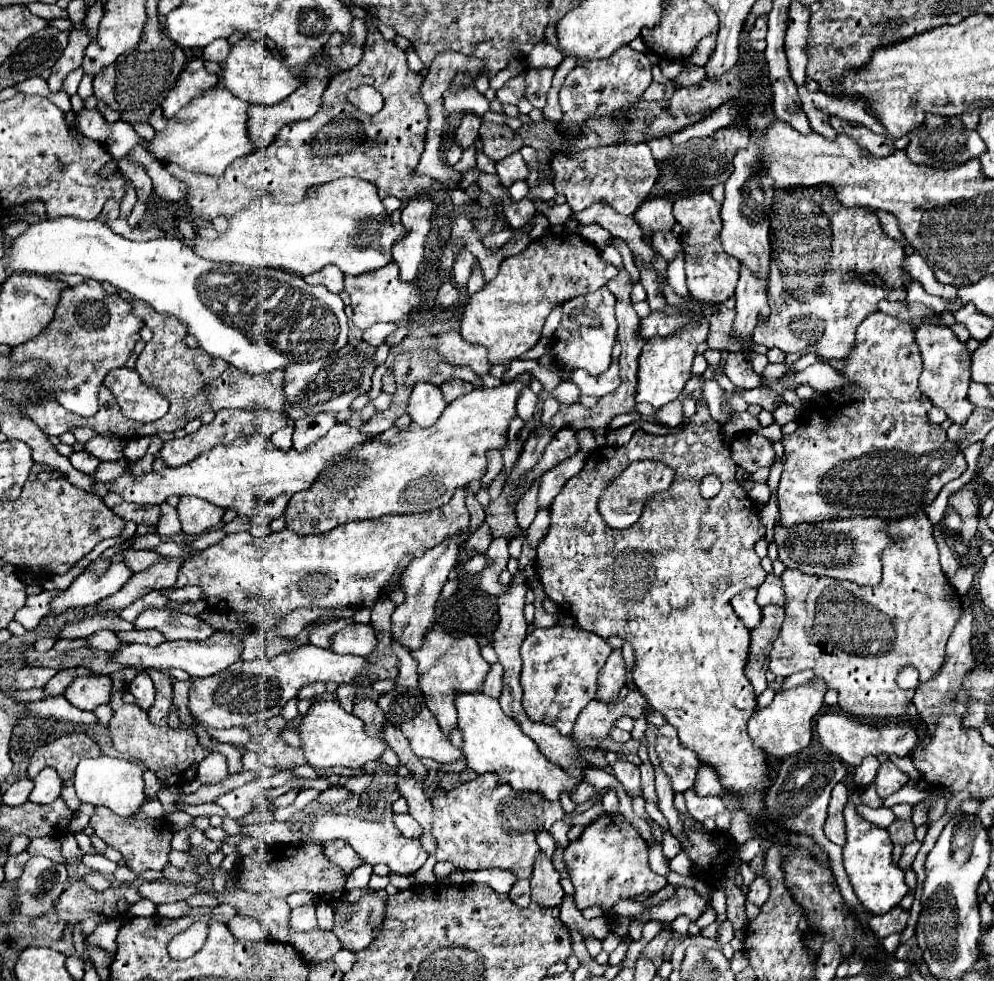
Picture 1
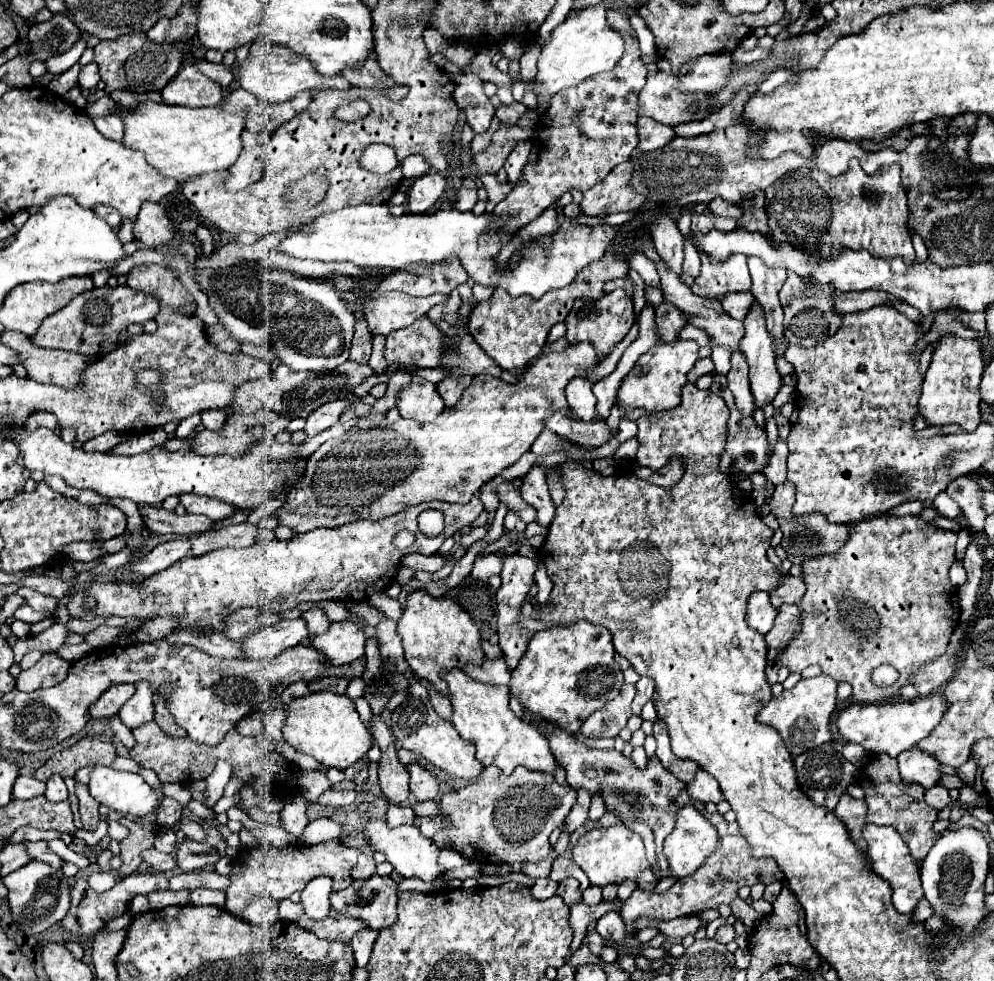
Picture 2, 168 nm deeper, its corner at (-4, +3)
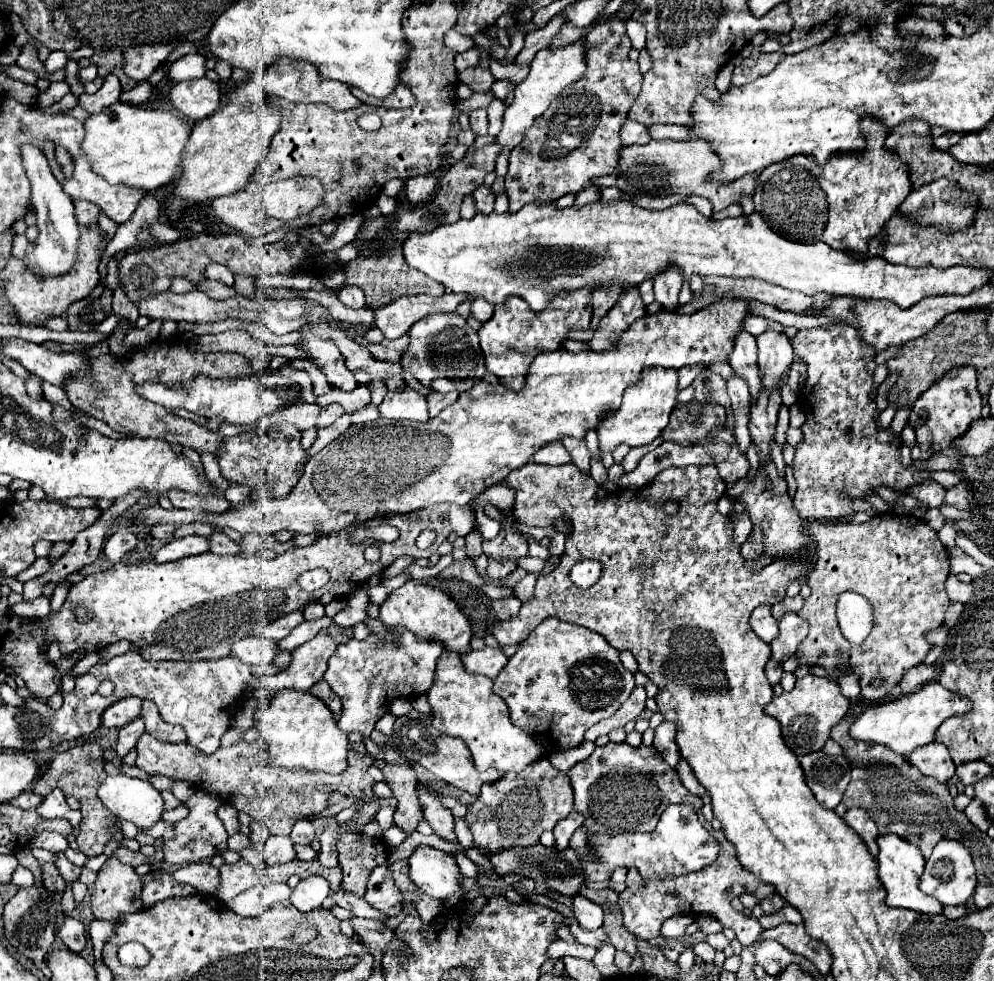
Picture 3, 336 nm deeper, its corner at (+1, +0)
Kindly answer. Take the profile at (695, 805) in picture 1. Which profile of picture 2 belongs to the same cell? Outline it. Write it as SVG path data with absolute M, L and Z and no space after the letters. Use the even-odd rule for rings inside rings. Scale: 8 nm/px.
M696 771L694 779L686 785L688 787L688 793L694 797L694 799L700 799L702 803L708 803L708 801L714 801L714 803L720 803L722 801L722 791L718 787L718 781L708 775L706 771Z

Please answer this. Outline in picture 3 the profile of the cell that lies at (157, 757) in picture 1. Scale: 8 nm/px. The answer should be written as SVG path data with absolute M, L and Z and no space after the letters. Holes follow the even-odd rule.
M143 734L137 742L137 762L135 766L145 770L147 774L159 774L173 780L185 780L195 788L205 788L211 794L225 798L227 804L235 806L241 812L247 812L253 820L263 820L271 834L289 834L291 826L307 814L317 814L327 808L327 798L331 792L341 792L345 796L355 796L359 800L373 798L373 778L369 776L367 768L373 764L371 754L357 754L349 752L349 768L339 774L319 774L309 770L281 770L277 766L269 766L263 762L265 742L237 742L227 748L219 748L215 754L205 756L203 752L195 750L191 744L171 744L159 742L151 734Z

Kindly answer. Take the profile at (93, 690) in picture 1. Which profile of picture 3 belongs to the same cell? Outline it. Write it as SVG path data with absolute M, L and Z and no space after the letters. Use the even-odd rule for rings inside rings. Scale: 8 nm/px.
M123 698L123 702L111 704L101 718L101 724L107 728L121 728L133 718L137 718L141 712L141 700L139 698Z

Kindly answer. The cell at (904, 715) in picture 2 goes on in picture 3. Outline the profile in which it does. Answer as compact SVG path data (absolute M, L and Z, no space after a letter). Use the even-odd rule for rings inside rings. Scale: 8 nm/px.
M929 682L913 694L905 694L889 704L867 708L851 724L849 734L855 740L875 742L875 744L887 746L889 750L893 750L901 756L909 756L917 746L933 742L933 734L941 726L943 720L957 716L957 714L965 714L969 710L971 710L971 702L965 696L959 696L955 692L945 690L939 682Z

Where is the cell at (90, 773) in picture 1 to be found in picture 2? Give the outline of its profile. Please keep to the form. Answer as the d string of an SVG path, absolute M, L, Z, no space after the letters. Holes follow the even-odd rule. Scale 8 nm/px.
M94 765L88 787L98 803L134 817L154 813L160 803L154 789L138 773L130 771L114 771L110 767Z

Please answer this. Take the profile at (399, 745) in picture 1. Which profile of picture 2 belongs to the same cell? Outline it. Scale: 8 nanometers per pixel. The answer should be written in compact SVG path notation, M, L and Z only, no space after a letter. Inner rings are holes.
M412 763L410 767L410 791L418 801L434 801L438 795L438 781L432 773L428 773L418 763Z

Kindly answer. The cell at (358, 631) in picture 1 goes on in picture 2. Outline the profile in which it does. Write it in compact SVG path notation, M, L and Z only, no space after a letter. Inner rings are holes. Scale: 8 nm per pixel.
M340 621L340 623L330 623L326 633L314 635L310 645L324 655L324 661L328 665L340 667L364 655L366 637L358 623Z

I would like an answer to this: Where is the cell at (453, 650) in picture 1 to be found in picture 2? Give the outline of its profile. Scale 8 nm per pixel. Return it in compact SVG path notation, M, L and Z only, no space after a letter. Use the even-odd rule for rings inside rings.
M424 589L408 595L408 601L402 609L402 617L398 621L398 635L402 639L404 657L410 669L428 679L436 691L448 695L448 683L444 675L454 667L464 667L466 663L482 663L484 653L480 647L480 631L470 619L470 615L446 597L432 597Z

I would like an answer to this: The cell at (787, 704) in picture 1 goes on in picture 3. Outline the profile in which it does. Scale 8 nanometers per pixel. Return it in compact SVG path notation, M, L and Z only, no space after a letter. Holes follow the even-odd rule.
M807 674L795 682L795 688L791 692L783 692L781 696L773 698L765 708L765 714L773 716L781 724L783 740L793 750L793 754L803 756L823 748L823 744L829 740L831 728L847 714L847 710L849 700L839 692L837 682Z

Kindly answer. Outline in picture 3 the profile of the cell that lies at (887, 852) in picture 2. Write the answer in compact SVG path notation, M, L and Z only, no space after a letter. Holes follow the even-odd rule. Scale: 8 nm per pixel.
M879 834L877 842L879 842L879 854L875 860L879 864L879 880L887 890L887 898L885 898L887 906L907 908L907 910L915 910L921 914L941 914L943 910L941 902L935 902L935 898L923 894L917 888L917 880L923 874L923 866L925 866L925 858L921 856L919 848L915 844L905 842L897 834Z

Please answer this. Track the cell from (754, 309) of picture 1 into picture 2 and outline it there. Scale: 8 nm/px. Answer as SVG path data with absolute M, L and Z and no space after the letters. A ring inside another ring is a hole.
M754 303L744 319L746 335L742 339L742 353L750 365L750 391L758 409L772 403L782 387L782 375L776 369L776 353L772 351L772 337L764 327L764 313Z

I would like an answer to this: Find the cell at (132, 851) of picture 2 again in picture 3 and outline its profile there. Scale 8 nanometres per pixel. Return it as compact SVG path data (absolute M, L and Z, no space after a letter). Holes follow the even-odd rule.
M111 856L97 874L91 910L95 918L111 922L117 922L123 914L143 910L141 880L137 872Z

